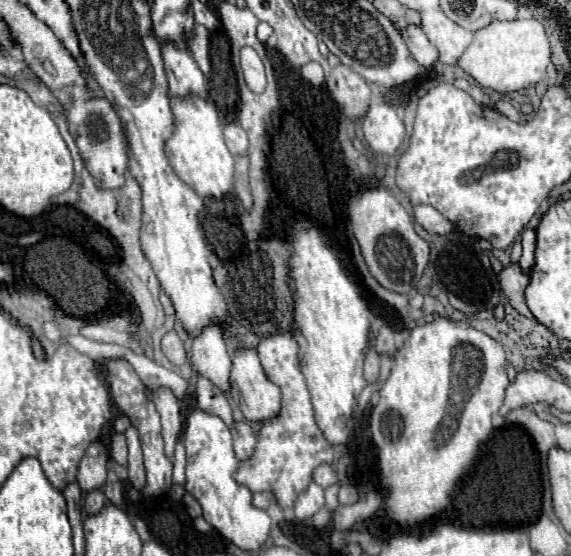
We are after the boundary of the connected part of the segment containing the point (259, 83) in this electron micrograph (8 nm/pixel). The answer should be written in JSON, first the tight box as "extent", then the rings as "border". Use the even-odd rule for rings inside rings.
{"extent":[242,48,266,92],"border":[[[242,48],[242,70],[244,70],[246,84],[252,92],[262,92],[266,88],[264,64],[252,48]]]}

